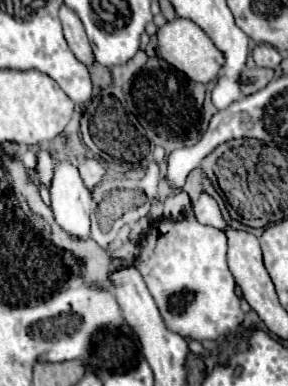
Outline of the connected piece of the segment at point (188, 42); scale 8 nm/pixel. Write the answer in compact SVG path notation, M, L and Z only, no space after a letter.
M177 17L177 19L169 21L165 27L161 27L157 31L157 39L159 39L157 55L161 59L165 59L169 65L173 65L175 69L183 71L189 79L193 79L197 83L213 81L219 75L219 71L221 71L221 67L225 63L223 53L213 45L213 41L205 35L205 31L199 25L195 25L193 21L189 21L189 19Z

